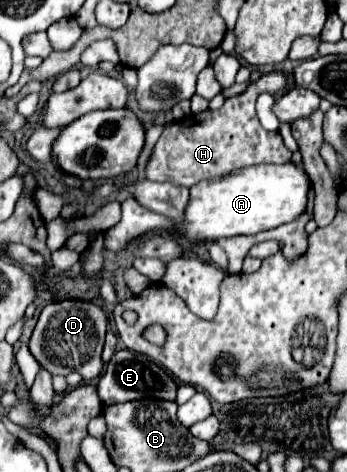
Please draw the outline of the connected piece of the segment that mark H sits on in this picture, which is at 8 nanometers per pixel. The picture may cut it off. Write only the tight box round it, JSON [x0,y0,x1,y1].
[146,70,292,186]

